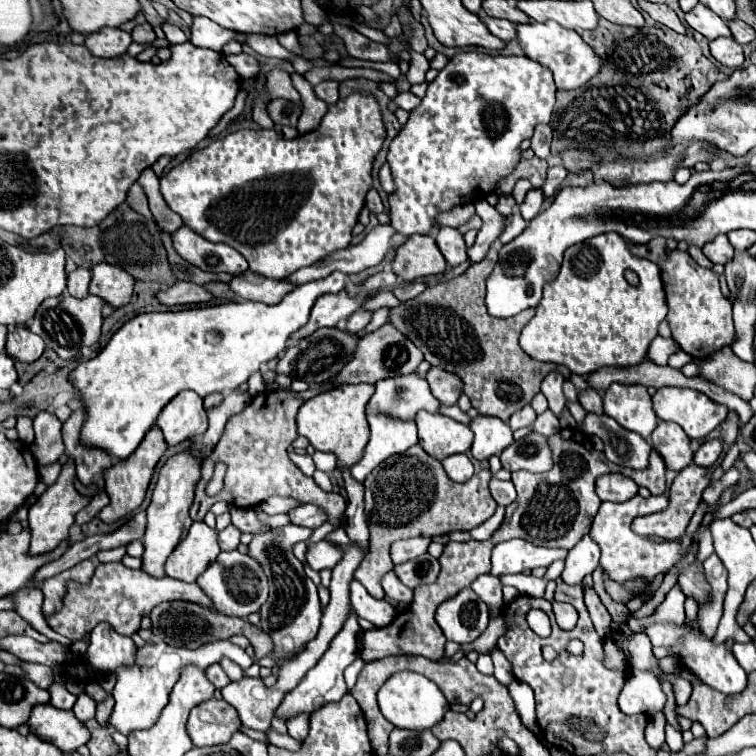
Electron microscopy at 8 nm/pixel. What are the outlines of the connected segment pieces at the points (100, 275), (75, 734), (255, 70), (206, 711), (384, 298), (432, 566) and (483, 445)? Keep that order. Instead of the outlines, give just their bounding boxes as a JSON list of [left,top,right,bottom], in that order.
[[89,263,135,309],[27,703,91,753],[227,53,261,79],[187,697,241,747],[363,291,399,311],[395,553,439,589],[471,417,513,461]]

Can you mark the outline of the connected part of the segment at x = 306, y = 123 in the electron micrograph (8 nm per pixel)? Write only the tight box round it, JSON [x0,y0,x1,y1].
[291,72,327,133]

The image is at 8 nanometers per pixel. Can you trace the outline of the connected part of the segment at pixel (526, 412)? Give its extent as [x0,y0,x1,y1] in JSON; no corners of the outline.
[509,405,535,431]

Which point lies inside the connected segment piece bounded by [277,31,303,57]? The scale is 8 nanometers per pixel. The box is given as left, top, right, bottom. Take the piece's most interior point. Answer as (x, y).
(289, 40)

